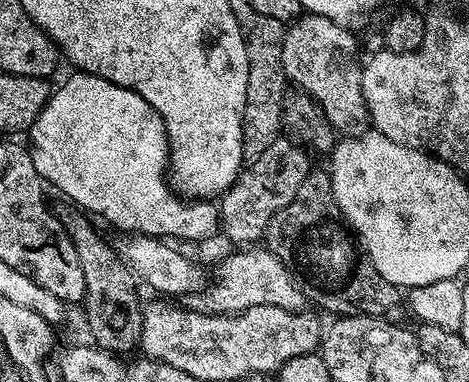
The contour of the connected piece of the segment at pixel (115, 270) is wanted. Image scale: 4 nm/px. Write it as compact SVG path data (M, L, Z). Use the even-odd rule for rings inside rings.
M78 208L61 211L60 217L66 235L76 248L80 268L84 268L86 285L86 326L90 329L93 345L99 350L108 350L115 356L126 356L130 349L142 341L142 311L138 306L138 290L134 287L136 275L118 255L113 245L102 239L102 234L93 226L91 215Z

